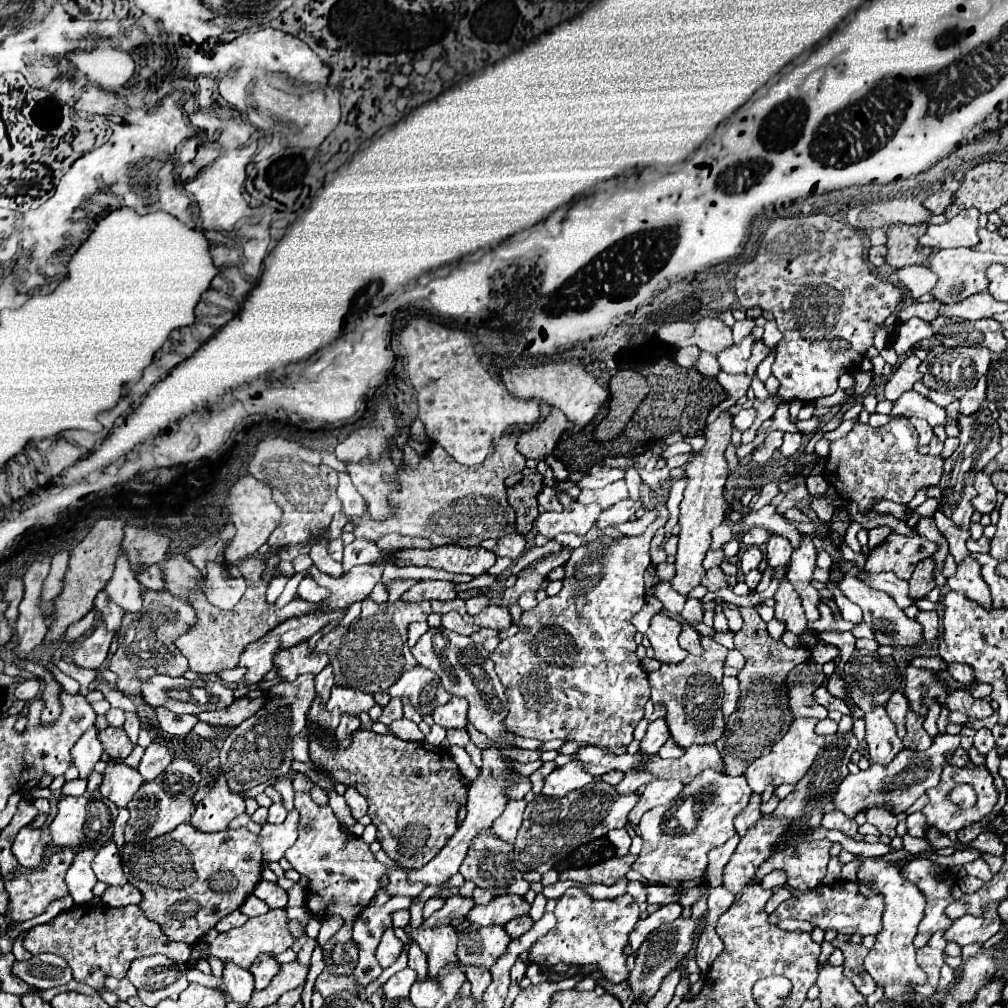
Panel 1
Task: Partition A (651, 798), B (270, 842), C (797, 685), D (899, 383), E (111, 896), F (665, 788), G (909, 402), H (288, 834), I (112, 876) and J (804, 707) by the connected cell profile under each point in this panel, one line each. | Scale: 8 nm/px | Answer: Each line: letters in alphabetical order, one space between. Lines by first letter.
A F
B H
C J
D
E
G
I

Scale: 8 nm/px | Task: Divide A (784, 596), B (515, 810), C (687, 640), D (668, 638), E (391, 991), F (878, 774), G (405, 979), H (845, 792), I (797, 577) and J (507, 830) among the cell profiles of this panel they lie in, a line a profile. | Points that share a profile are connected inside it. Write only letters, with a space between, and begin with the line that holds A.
A
B J
C
D
E G
F H
I

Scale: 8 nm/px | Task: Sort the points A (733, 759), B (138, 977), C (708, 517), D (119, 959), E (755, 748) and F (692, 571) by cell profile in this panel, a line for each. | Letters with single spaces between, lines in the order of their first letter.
A E
B
C F
D

